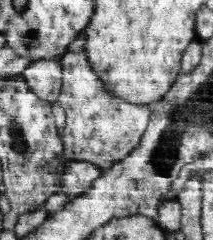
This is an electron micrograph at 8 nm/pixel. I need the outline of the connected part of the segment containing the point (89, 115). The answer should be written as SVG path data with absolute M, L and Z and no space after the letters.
M84 48L79 53L67 52L61 58L64 63L64 84L57 100L66 114L63 154L68 161L84 159L105 170L138 146L150 121L153 104L134 103L116 95L102 76L95 76L92 61Z

